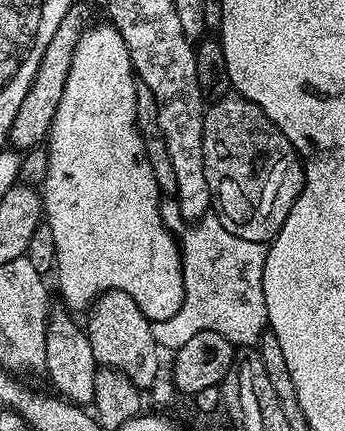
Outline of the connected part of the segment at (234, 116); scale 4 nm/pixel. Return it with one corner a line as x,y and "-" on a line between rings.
239,96
211,103
204,111
204,175
227,228
243,240
271,243
304,187
304,163
258,104

